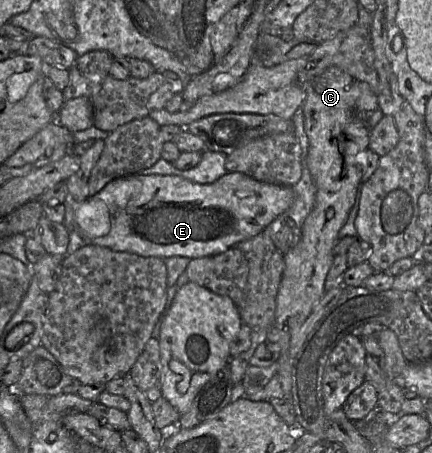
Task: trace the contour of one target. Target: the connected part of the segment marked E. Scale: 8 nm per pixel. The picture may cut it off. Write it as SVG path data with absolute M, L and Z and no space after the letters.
M227 172L225 175L212 183L200 184L187 180L177 175L145 175L132 174L119 177L110 181L102 190L95 195L89 196L77 208L74 216L74 229L79 233L86 244L94 244L101 247L110 248L116 252L129 252L143 257L167 258L172 256L182 256L190 259L202 258L206 256L222 253L232 247L236 247L239 242L250 239L268 226L274 219L285 212L294 201L292 187L272 184L256 180L242 172Z

